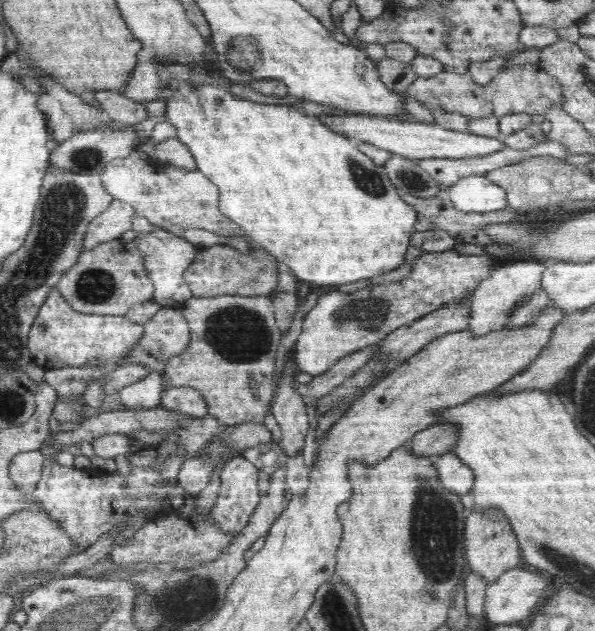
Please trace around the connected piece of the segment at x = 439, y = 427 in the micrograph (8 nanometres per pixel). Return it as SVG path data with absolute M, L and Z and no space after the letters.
M435 423L427 429L416 433L412 438L412 449L415 454L438 457L443 453L454 451L458 429L450 423Z

